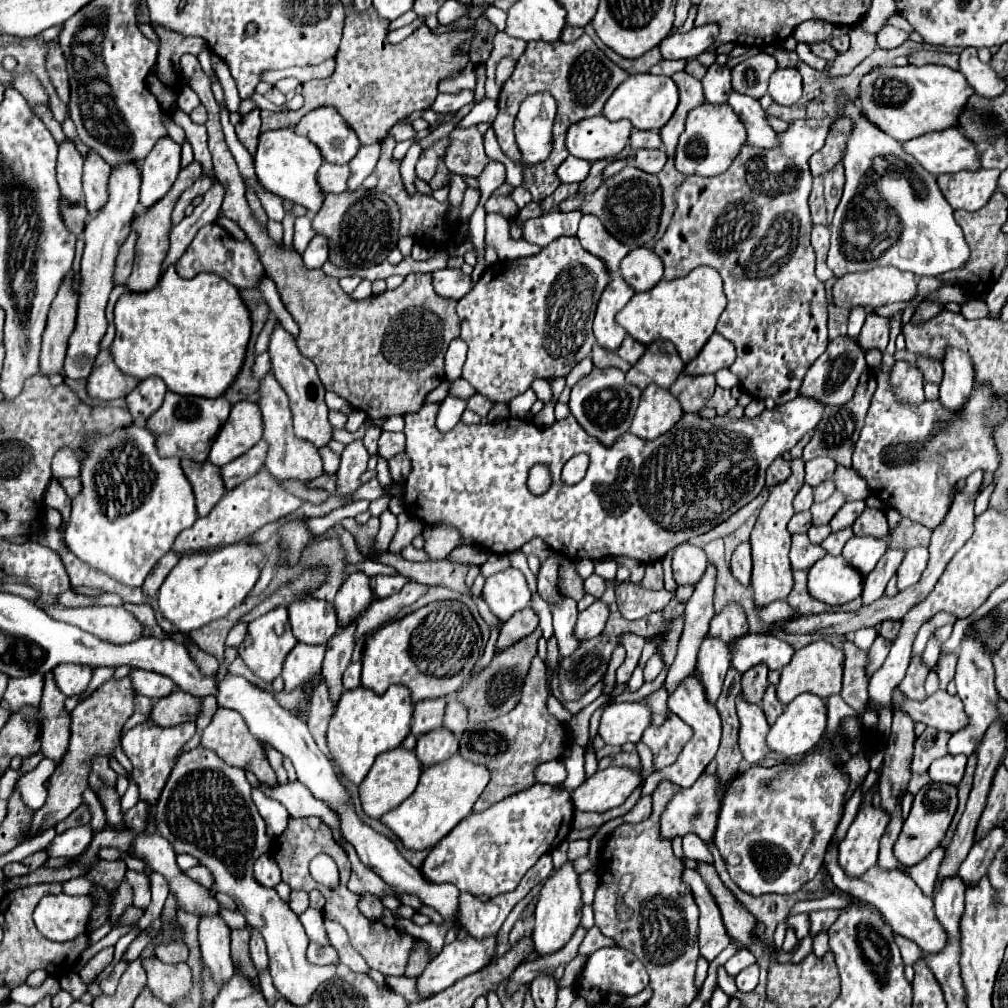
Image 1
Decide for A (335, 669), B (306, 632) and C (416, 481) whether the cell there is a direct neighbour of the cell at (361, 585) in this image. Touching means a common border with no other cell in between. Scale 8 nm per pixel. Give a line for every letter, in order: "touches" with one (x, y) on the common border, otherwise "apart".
A: touches (346, 626)
B: touches (335, 614)
C: apart

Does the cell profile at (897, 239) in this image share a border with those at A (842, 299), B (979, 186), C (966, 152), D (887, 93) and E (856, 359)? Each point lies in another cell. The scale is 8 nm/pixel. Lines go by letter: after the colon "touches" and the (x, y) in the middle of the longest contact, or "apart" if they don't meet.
A: touches (879, 266)
B: touches (943, 194)
C: touches (917, 160)
D: touches (876, 125)
E: apart

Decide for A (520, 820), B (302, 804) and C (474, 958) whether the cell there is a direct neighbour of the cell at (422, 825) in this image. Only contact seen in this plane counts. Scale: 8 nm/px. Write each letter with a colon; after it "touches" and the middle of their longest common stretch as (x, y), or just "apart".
A: touches (448, 832)
B: apart
C: apart

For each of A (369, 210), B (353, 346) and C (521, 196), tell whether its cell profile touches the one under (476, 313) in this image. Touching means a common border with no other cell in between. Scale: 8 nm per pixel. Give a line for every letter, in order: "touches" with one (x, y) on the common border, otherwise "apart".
A: apart
B: touches (459, 319)
C: apart

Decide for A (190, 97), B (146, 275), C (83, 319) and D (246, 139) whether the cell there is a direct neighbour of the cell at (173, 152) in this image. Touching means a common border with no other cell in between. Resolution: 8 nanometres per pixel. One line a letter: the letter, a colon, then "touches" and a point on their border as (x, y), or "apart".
A: apart
B: touches (164, 195)
C: touches (138, 186)
D: apart

